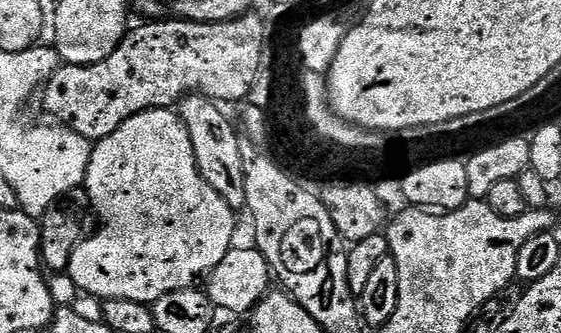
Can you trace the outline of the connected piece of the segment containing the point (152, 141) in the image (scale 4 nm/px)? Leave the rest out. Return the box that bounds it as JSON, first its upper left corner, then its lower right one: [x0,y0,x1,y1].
[50,108,236,306]

